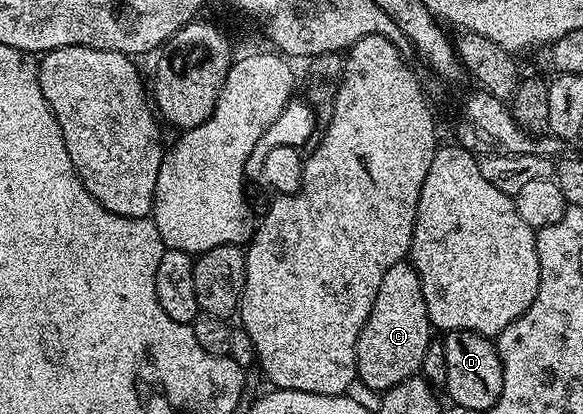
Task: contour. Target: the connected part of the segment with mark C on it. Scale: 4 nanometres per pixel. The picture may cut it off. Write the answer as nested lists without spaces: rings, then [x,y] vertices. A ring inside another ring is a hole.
[[[408,261],[396,262],[394,266],[387,268],[383,275],[379,292],[375,296],[375,304],[363,324],[363,332],[359,332],[357,337],[357,377],[360,385],[365,385],[369,390],[384,392],[414,377],[421,369],[423,356],[431,341],[429,330],[431,331],[431,323],[417,270]]]

